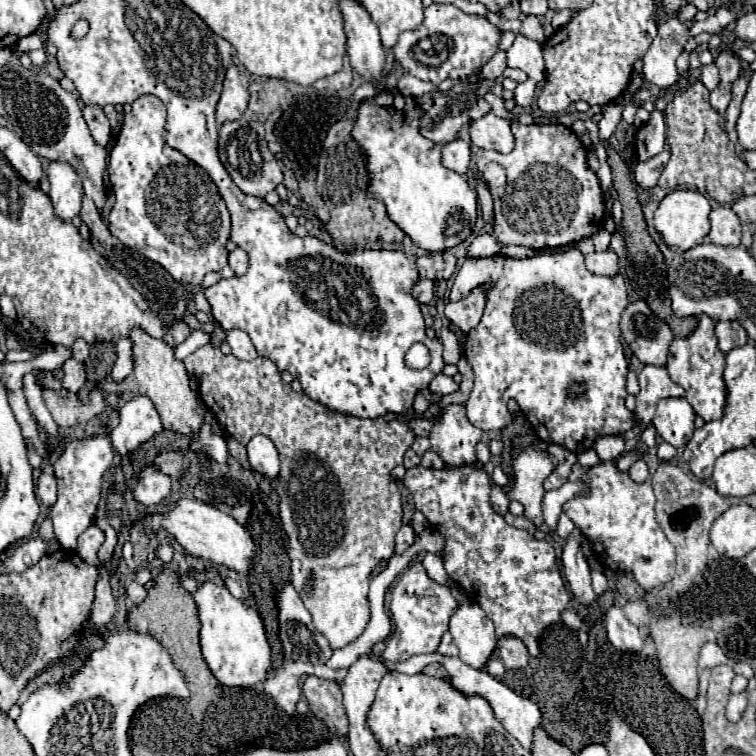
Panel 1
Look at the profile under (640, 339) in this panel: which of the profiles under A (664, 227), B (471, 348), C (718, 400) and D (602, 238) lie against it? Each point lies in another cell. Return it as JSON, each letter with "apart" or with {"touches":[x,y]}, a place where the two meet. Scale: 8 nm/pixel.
{"A":"apart","B":{"touches":[620,318]},"C":{"touches":[668,351]},"D":"apart"}

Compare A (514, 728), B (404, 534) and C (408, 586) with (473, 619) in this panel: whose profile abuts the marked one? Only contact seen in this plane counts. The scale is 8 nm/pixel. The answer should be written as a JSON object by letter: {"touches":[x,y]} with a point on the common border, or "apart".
{"A":{"touches":[468,664]},"B":"apart","C":{"touches":[450,618]}}

